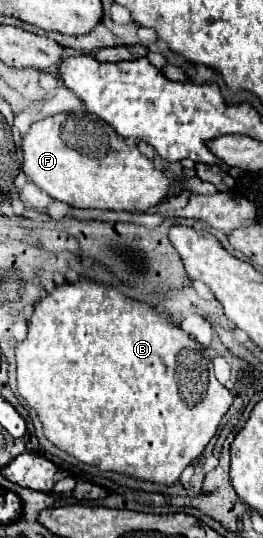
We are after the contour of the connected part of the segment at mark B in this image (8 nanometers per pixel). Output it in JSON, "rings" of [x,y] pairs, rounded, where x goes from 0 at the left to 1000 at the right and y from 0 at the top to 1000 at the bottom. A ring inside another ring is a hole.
{"rings":[[[304,519],[289,526],[243,526],[205,533],[205,541],[152,556],[152,563],[129,574],[129,586],[106,600],[106,626],[99,634],[61,641],[61,675],[68,675],[68,727],[91,738],[91,745],[144,768],[144,779],[167,794],[167,812],[213,827],[221,835],[281,846],[297,857],[327,864],[357,864],[388,875],[433,875],[433,879],[471,879],[532,894],[570,894],[570,898],[608,898],[608,901],[662,901],[692,875],[730,864],[798,816],[821,809],[829,790],[859,764],[882,753],[882,734],[875,727],[837,716],[814,701],[806,671],[768,660],[768,641],[722,630],[692,612],[662,608],[639,589],[616,589],[586,571],[479,556],[449,537],[433,533],[395,533],[380,526]]]}

